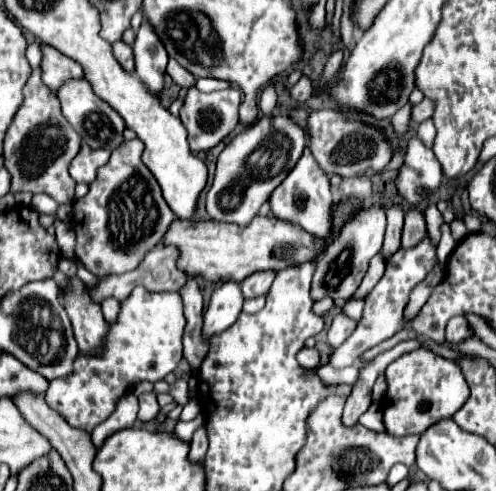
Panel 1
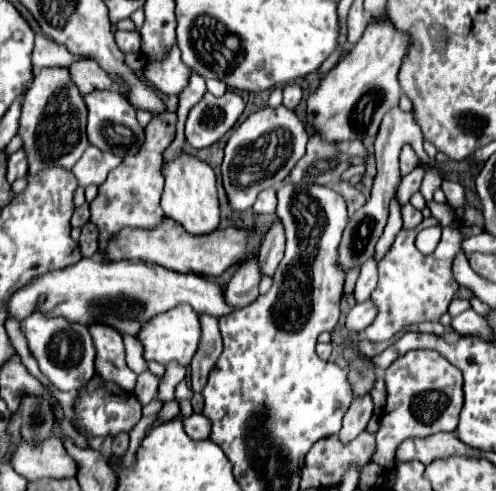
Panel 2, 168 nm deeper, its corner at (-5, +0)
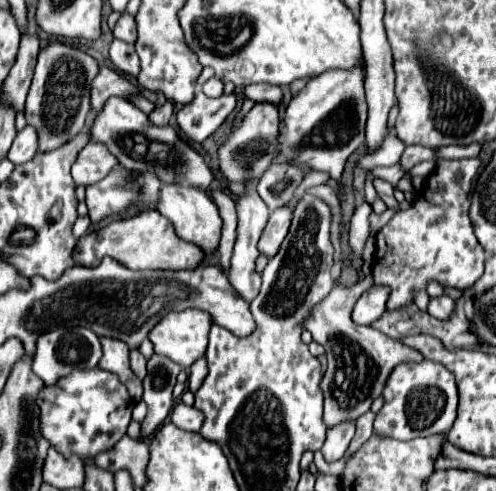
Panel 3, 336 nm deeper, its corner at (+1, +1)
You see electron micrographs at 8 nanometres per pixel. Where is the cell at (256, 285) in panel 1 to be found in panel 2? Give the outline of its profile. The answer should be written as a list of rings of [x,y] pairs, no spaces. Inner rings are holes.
[[[274,222],[274,226],[264,234],[260,254],[258,254],[258,266],[262,276],[274,276],[280,258],[284,258],[284,228],[280,222]]]

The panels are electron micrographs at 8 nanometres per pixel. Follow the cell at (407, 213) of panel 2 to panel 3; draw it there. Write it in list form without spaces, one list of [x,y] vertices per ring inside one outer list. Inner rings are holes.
[[[374,179],[374,187],[376,187],[376,193],[380,195],[380,199],[382,199],[390,209],[396,209],[396,207],[398,207],[398,203],[396,203],[396,199],[394,199],[394,187],[392,187],[388,181],[384,181],[384,179]]]

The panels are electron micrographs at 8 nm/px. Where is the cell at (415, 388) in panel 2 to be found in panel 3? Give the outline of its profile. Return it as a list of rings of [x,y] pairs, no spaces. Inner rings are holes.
[[[434,361],[398,365],[388,377],[382,395],[384,407],[374,421],[374,433],[382,437],[406,441],[414,437],[428,437],[434,433],[448,433],[456,419],[458,387],[454,375]]]

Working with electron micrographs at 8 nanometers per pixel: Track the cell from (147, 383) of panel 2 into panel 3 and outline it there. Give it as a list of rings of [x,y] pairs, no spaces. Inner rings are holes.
[[[130,349],[130,367],[140,379],[146,377],[146,359],[138,349]]]

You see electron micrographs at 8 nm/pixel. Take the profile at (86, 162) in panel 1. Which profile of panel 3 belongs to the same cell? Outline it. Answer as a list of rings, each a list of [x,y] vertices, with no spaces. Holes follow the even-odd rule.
[[[90,141],[80,151],[76,163],[72,165],[72,177],[76,185],[88,187],[104,179],[116,165],[118,165],[118,159],[106,149],[106,145]]]

